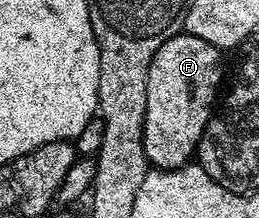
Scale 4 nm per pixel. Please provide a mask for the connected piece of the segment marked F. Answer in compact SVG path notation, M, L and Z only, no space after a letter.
M181 32L153 56L145 88L143 151L156 170L180 170L196 157L199 141L217 106L215 89L223 78L220 47L197 36Z

